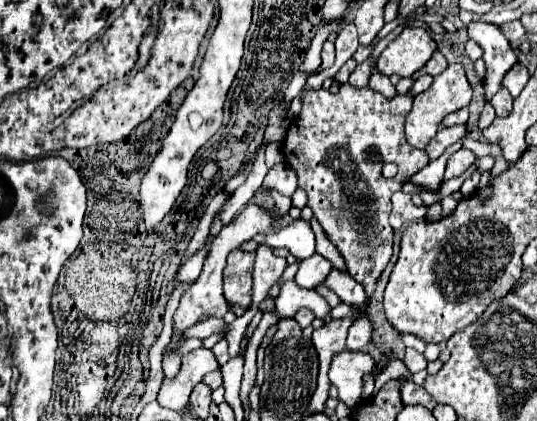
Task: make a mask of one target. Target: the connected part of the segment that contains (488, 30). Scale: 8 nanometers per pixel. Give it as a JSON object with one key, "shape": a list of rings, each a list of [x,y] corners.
{"shape":[[[477,20],[467,26],[467,34],[483,50],[483,60],[487,64],[487,76],[483,84],[485,84],[485,100],[489,102],[491,96],[501,88],[505,72],[517,62],[517,56],[509,40],[503,36],[501,28],[495,24]]]}

